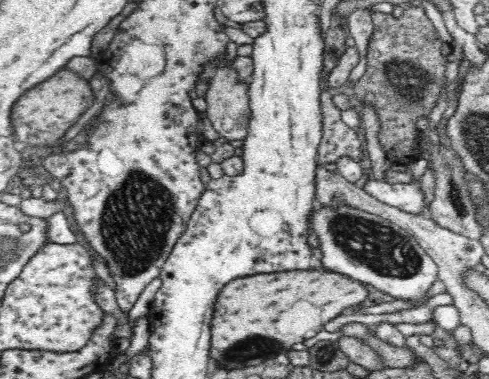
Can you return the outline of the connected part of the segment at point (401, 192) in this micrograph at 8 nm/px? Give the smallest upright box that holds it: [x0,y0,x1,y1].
[363,155,429,217]

